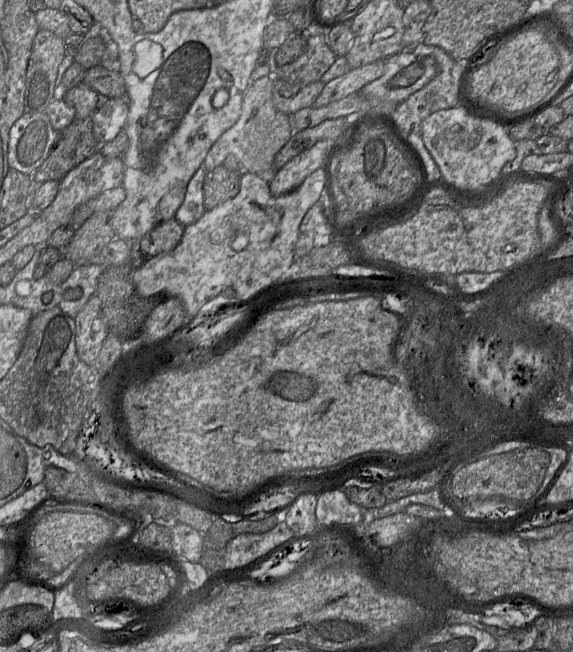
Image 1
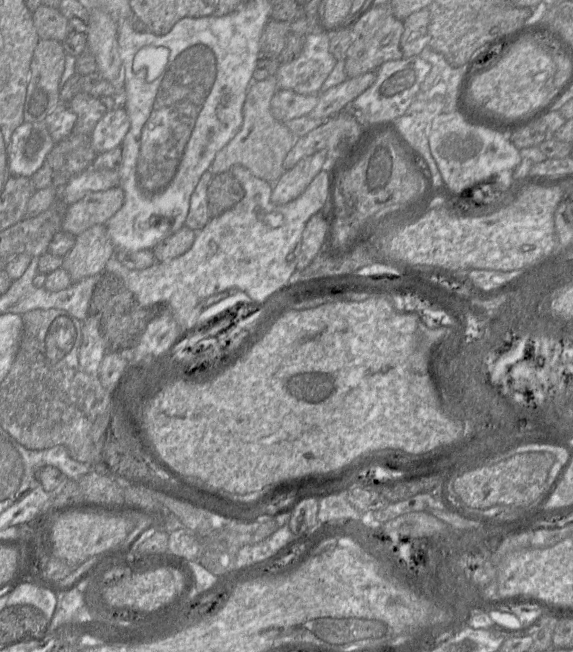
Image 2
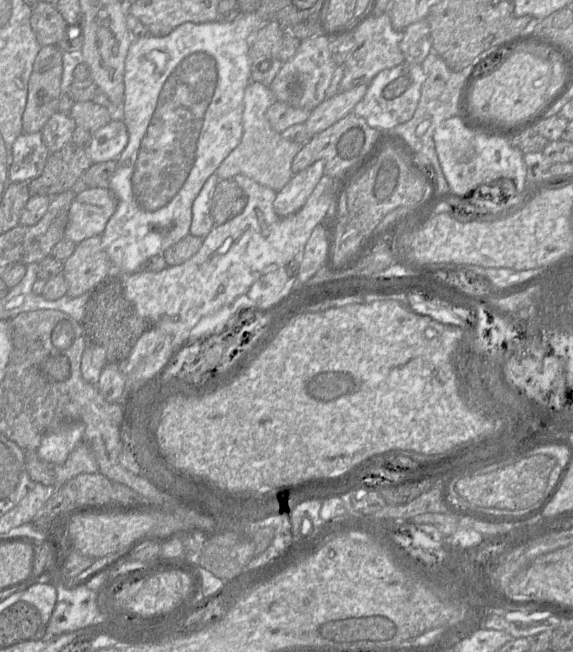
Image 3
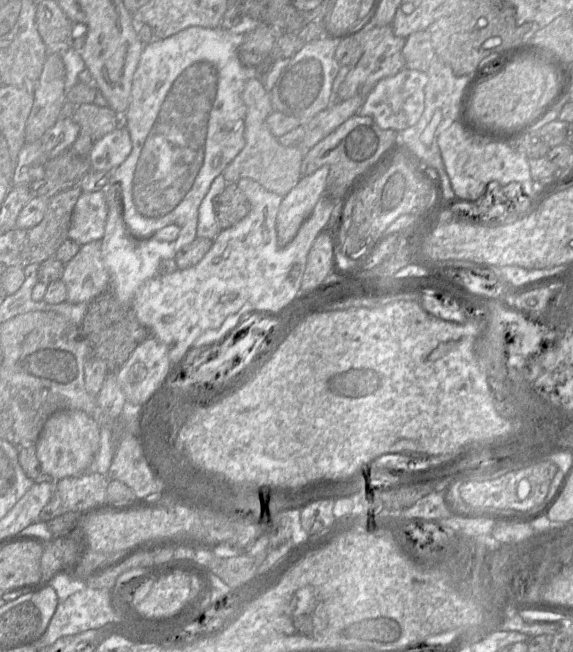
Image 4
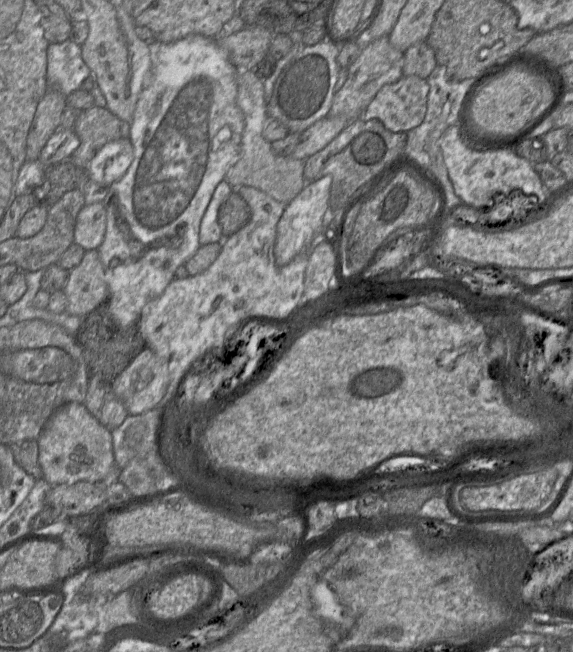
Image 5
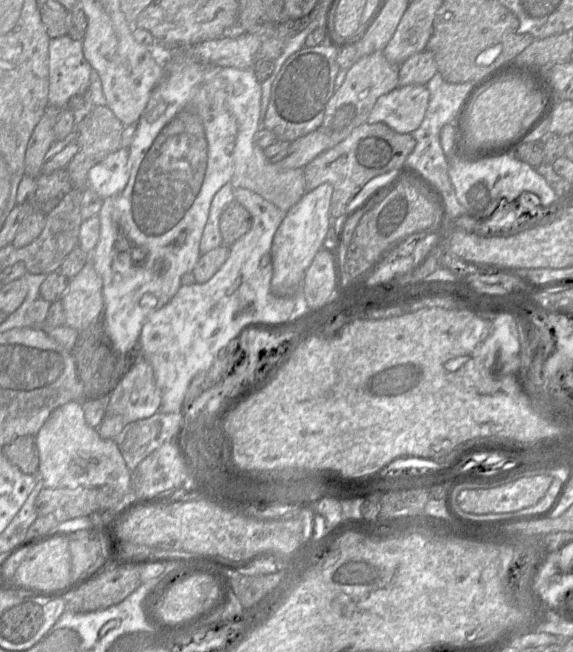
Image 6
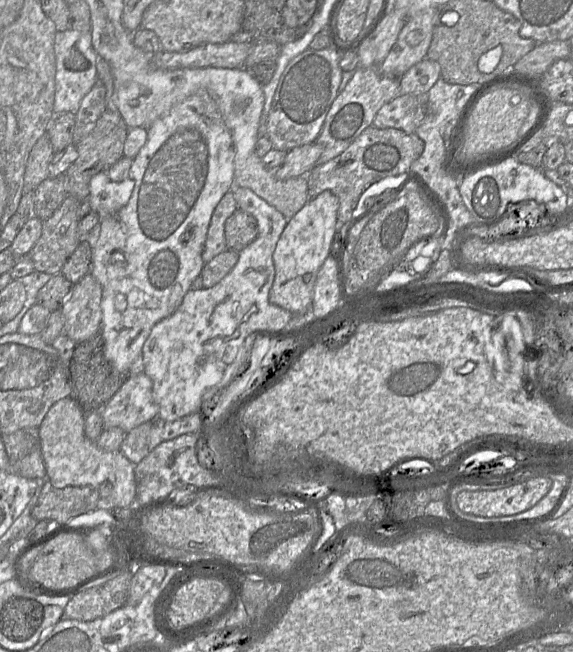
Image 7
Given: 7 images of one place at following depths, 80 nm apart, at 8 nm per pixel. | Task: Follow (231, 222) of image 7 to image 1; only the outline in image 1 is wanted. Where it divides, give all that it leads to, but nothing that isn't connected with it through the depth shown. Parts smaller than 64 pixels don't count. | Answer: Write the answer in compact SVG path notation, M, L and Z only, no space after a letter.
M224 165L207 171L203 184L206 211L234 198L240 191L241 174Z

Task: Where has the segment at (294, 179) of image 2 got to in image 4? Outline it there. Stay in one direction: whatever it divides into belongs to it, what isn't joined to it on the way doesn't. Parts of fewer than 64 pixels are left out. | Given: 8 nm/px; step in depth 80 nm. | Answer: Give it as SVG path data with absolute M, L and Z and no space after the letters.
M323 165L313 174L303 176L283 197L276 217L276 231L280 248L287 246L300 226L309 218L326 189L329 166Z

